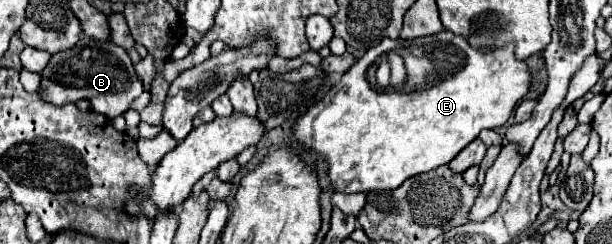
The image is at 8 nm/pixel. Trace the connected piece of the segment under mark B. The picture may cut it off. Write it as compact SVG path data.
M86 35L80 37L74 49L54 53L46 69L42 69L40 77L42 81L38 93L42 101L52 105L66 105L88 99L90 103L94 103L94 111L106 115L108 119L124 115L130 103L142 93L142 81L138 81L126 49L114 45L112 41L98 41Z

